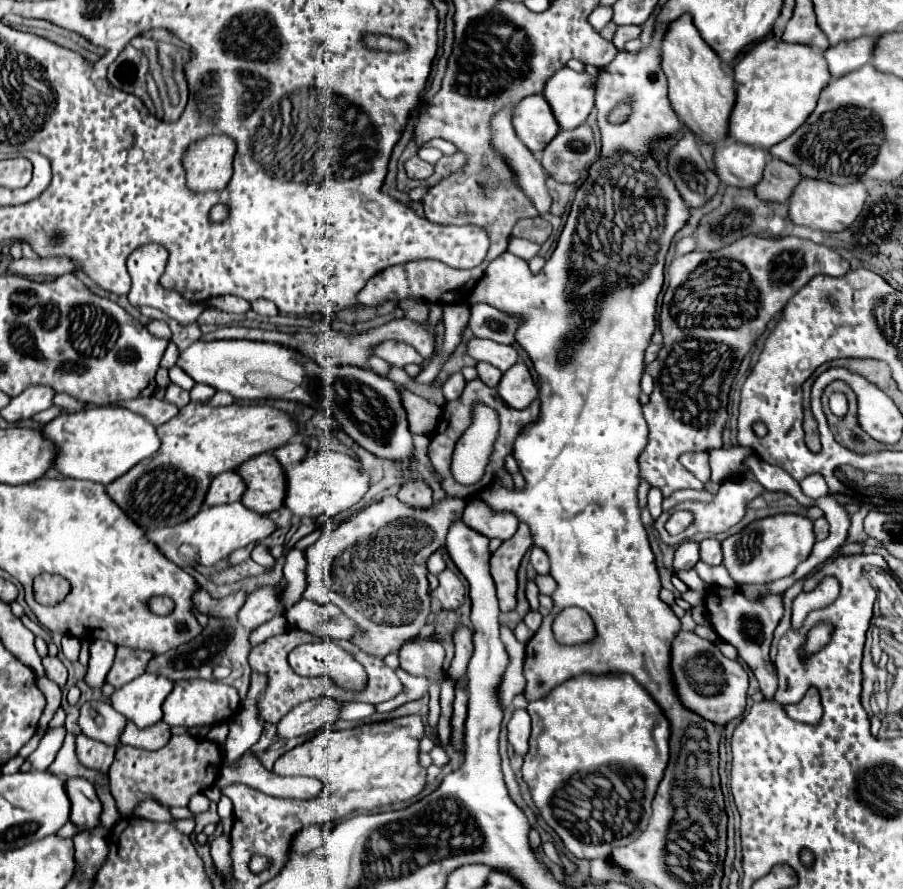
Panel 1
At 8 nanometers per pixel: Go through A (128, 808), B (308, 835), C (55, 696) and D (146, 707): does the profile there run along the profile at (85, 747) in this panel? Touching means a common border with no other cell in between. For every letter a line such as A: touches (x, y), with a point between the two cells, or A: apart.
A: touches (111, 764)
B: apart
C: apart
D: apart

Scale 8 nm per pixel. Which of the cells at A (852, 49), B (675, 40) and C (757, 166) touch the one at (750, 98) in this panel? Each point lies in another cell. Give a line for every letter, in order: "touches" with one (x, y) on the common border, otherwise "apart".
A: touches (827, 65)
B: touches (733, 104)
C: touches (748, 144)

